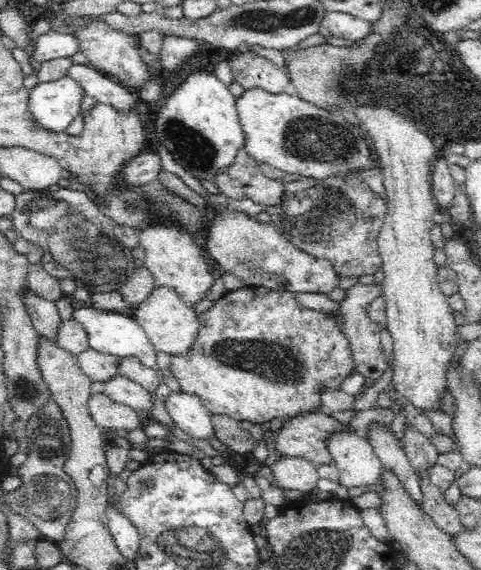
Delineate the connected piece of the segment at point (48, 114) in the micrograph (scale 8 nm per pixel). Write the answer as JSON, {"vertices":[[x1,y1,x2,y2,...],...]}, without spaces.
{"vertices":[[69,75,56,81,40,82,29,95,34,124,48,132,65,132,78,115,82,115,80,100,85,94,84,86]]}

